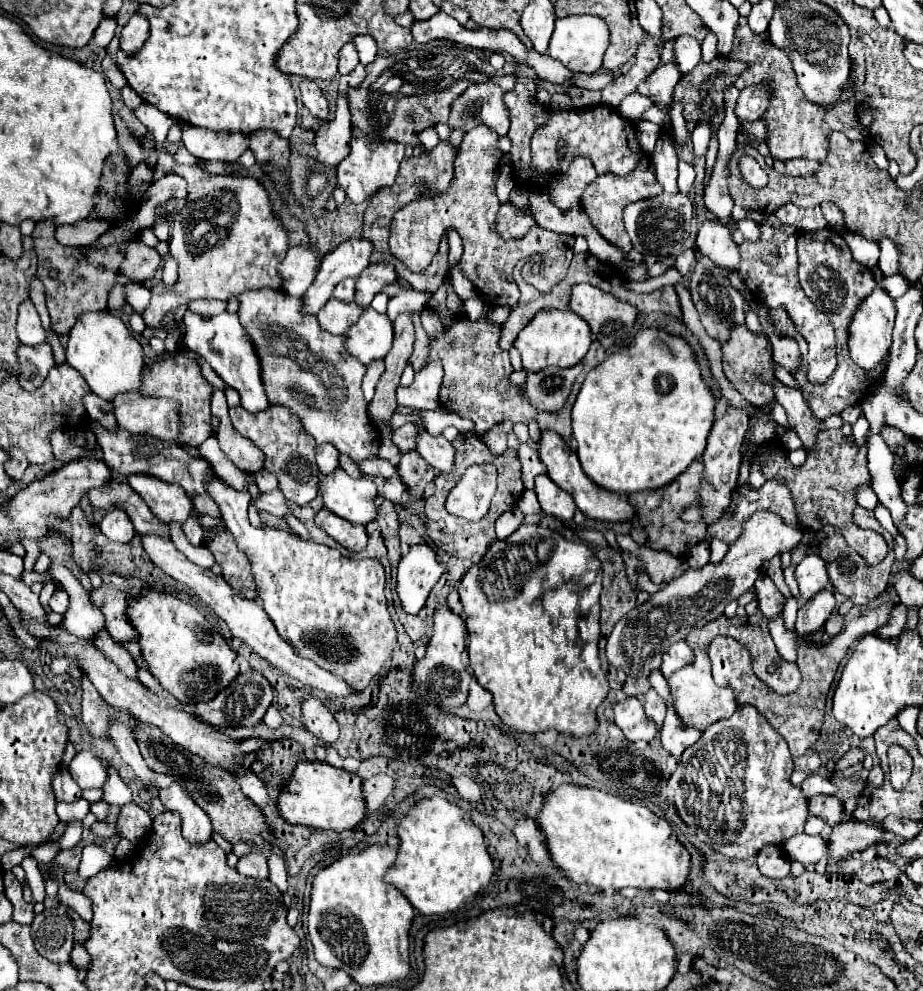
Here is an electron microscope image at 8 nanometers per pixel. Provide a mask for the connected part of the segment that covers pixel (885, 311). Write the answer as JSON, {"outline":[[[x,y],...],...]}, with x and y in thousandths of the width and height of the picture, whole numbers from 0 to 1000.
{"outline":[[[947,268],[945,274],[947,274],[947,281],[949,281],[949,291],[945,293],[943,299],[936,301],[936,305],[927,313],[927,317],[923,321],[923,327],[919,331],[919,353],[921,353],[921,361],[932,371],[936,371],[936,373],[945,373],[947,369],[951,369],[951,365],[956,365],[958,357],[964,353],[964,347],[966,347],[966,331],[969,331],[969,321],[971,321],[969,303],[953,289],[953,285],[960,281],[958,274],[953,272],[953,268]]]}

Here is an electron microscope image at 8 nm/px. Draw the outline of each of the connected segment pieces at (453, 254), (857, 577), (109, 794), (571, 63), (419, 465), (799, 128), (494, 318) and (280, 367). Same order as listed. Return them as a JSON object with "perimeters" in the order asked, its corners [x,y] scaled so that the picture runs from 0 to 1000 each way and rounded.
{"perimeters":[[[[490,230],[483,236],[485,236],[485,246],[488,246],[488,268],[490,268],[501,258],[501,242],[494,236],[494,232],[490,232]]],[[[930,511],[930,515],[925,517],[925,525],[930,527],[930,531],[945,533],[945,535],[953,537],[960,543],[964,555],[962,555],[960,563],[953,569],[949,569],[949,571],[938,569],[938,565],[932,559],[927,559],[925,555],[921,555],[921,551],[917,551],[917,547],[908,539],[908,535],[904,535],[901,531],[895,531],[895,533],[886,535],[886,547],[888,547],[888,561],[897,565],[897,581],[899,581],[899,587],[904,589],[904,593],[908,597],[912,597],[914,601],[919,601],[927,612],[938,612],[938,609],[943,609],[947,603],[951,603],[960,595],[960,591],[962,591],[962,587],[966,583],[964,581],[966,579],[966,569],[971,565],[969,563],[969,543],[953,531],[953,527],[949,525],[947,517],[940,517],[940,515]]],[[[117,775],[117,789],[111,797],[113,797],[113,807],[117,811],[132,811],[134,813],[134,811],[145,809],[141,795],[132,789],[132,785],[128,783],[128,779],[124,775]]],[[[644,14],[613,16],[613,18],[602,18],[602,30],[596,38],[594,54],[607,61],[618,71],[644,75],[652,67],[652,57],[659,48],[659,42],[661,42],[661,32],[659,32],[657,22],[650,16],[644,16]]],[[[444,454],[442,458],[436,460],[431,468],[431,476],[436,480],[436,486],[442,490],[449,503],[457,501],[462,490],[472,482],[470,472],[462,468],[462,464],[457,464],[457,460],[451,454]]],[[[800,26],[797,36],[795,36],[795,46],[789,54],[791,59],[802,59],[806,63],[813,63],[813,73],[808,73],[804,79],[800,79],[797,87],[808,89],[813,85],[830,83],[836,87],[836,101],[834,107],[828,115],[828,121],[832,123],[832,149],[839,159],[843,161],[858,161],[858,159],[875,159],[875,161],[886,161],[893,163],[897,157],[897,137],[899,133],[912,133],[921,141],[934,141],[936,135],[943,131],[945,115],[934,113],[934,93],[925,91],[923,83],[925,79],[921,77],[921,99],[912,103],[912,107],[906,107],[904,111],[891,111],[888,107],[882,107],[875,103],[865,91],[862,75],[858,71],[858,63],[849,50],[839,46],[832,38],[832,34],[819,34],[810,26]]],[[[535,309],[531,315],[529,315],[529,323],[531,325],[535,325],[535,327],[542,327],[542,325],[548,325],[548,321],[553,319],[553,315],[555,315],[555,311],[550,311],[550,309]]],[[[271,293],[267,297],[260,297],[260,301],[260,325],[267,335],[275,341],[275,349],[280,349],[293,408],[312,410],[327,424],[327,428],[345,448],[360,446],[368,454],[368,458],[375,458],[386,466],[410,462],[412,436],[403,430],[403,424],[399,420],[399,408],[392,396],[392,381],[397,369],[375,355],[373,339],[358,337],[345,327],[345,321],[340,317],[329,317],[327,301],[301,297],[299,293]]]]}

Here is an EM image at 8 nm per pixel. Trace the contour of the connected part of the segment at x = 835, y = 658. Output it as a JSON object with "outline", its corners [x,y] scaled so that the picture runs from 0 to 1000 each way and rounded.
{"outline":[[[953,612],[947,616],[938,616],[932,624],[919,628],[914,638],[908,640],[901,648],[897,648],[893,652],[867,652],[865,654],[865,674],[869,678],[869,692],[858,702],[845,702],[839,696],[834,696],[832,692],[797,692],[795,696],[800,698],[800,710],[819,712],[832,725],[832,729],[839,733],[839,737],[843,737],[852,745],[858,763],[860,765],[869,763],[888,745],[888,735],[893,731],[893,708],[895,708],[899,690],[906,682],[906,674],[908,674],[912,662],[919,658],[919,654],[923,652],[923,648],[930,642],[945,640],[949,634],[953,634],[962,626],[964,614],[966,612]]]}

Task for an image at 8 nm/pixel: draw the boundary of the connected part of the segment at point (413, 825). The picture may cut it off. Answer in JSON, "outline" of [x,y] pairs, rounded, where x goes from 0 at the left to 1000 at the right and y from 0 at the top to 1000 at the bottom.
{"outline":[[[479,803],[457,805],[431,834],[433,858],[418,888],[427,892],[455,922],[488,922],[511,910],[533,888],[535,870],[522,838],[509,823]]]}

